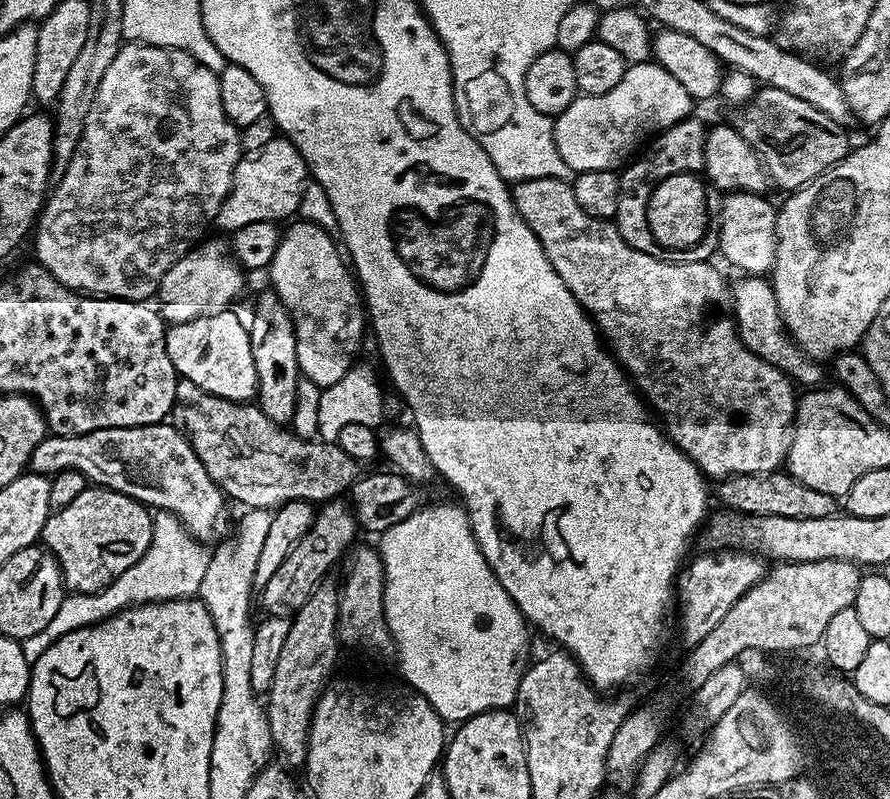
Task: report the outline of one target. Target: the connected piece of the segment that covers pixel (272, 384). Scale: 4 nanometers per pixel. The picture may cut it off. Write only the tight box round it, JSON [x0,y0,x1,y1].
[248,290,302,425]

